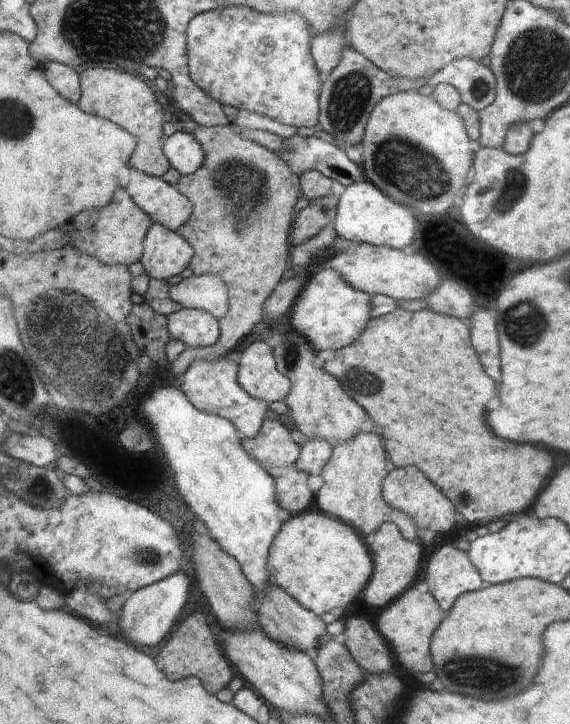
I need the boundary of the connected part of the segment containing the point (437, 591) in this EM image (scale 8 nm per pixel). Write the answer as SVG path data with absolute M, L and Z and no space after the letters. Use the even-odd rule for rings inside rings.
M455 544L442 546L430 556L426 581L444 612L450 612L461 595L482 586L479 569Z

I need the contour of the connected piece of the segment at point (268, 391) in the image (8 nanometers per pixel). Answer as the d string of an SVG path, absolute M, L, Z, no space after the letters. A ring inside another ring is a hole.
M254 342L239 355L236 355L236 357L240 363L239 383L243 385L243 388L251 396L260 398L260 400L266 400L268 404L272 404L276 400L282 402L290 394L291 379L279 371L275 360L274 349L270 342Z

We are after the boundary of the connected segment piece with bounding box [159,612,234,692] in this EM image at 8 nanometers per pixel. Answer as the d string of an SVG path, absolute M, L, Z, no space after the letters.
M194 612L186 617L178 626L178 630L170 636L170 640L166 642L159 656L164 658L164 672L168 672L172 680L182 680L186 676L200 676L200 680L204 680L204 684L208 684L212 692L227 688L230 678L234 676L234 670L228 658L222 654L220 646L216 644L214 632L206 622L204 612Z

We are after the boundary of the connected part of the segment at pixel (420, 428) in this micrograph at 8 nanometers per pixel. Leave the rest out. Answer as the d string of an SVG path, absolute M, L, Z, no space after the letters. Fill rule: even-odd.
M396 307L394 311L381 315L379 317L368 320L367 326L364 328L359 339L354 340L348 347L341 348L336 351L333 358L324 364L324 372L331 373L340 381L340 384L350 396L356 396L356 400L360 400L360 404L364 404L364 408L368 408L368 414L376 420L376 424L382 428L382 436L386 436L384 440L388 440L388 456L392 456L394 466L406 466L406 464L414 464L418 468L424 468L424 472L428 472L428 476L432 476L432 480L436 480L436 484L440 484L440 488L444 488L444 492L448 492L448 496L452 496L450 500L456 508L456 512L460 512L470 524L482 526L494 520L500 520L508 514L518 514L524 512L538 496L540 488L546 484L546 478L552 472L552 454L542 448L542 446L532 446L532 444L514 444L508 440L498 438L496 434L492 434L492 430L486 424L486 404L494 398L496 394L496 384L490 376L486 376L474 348L472 348L472 340L470 340L470 324L466 320L458 320L458 318L438 314L430 309L420 311L408 311L403 308Z

